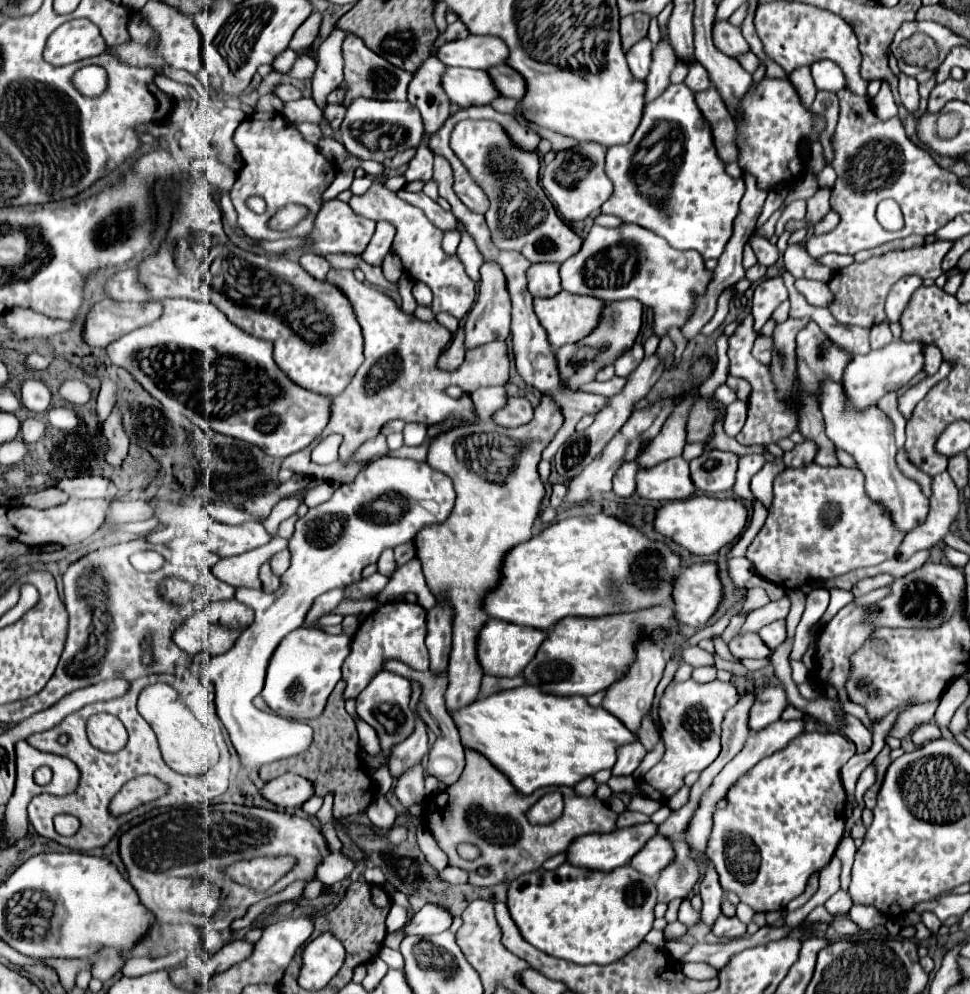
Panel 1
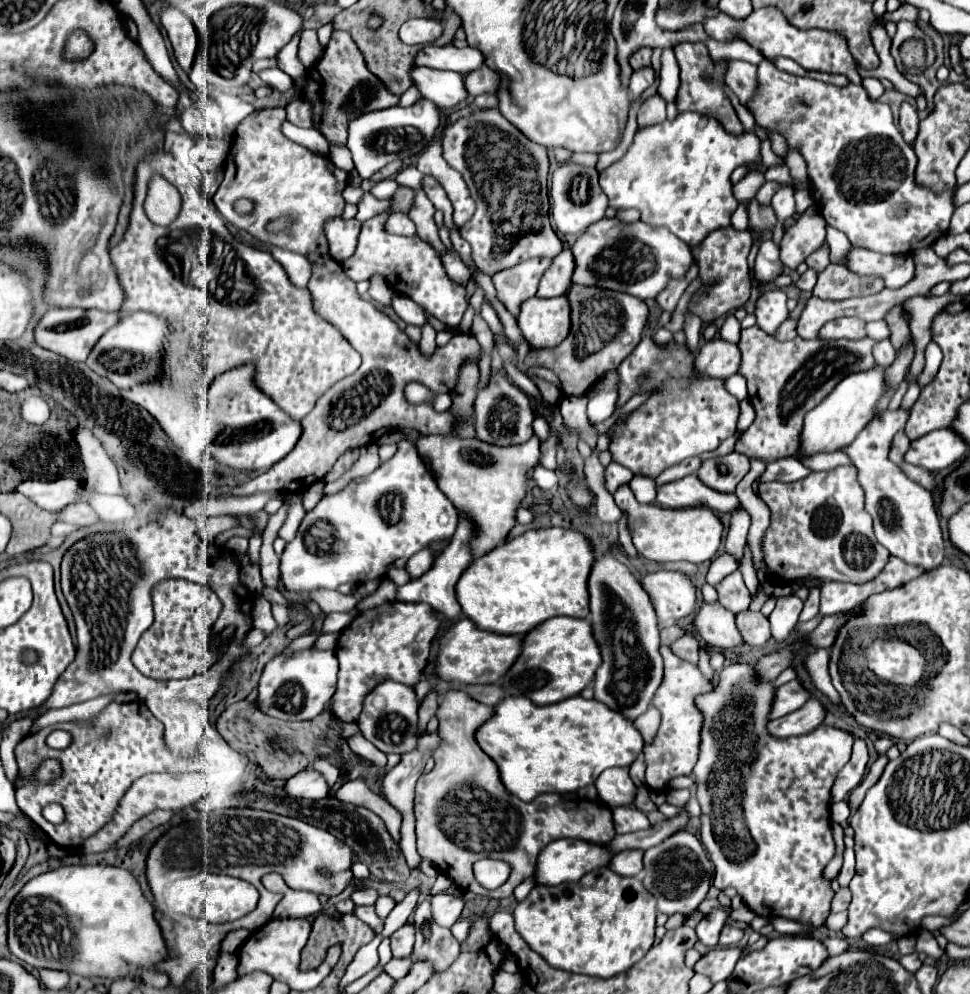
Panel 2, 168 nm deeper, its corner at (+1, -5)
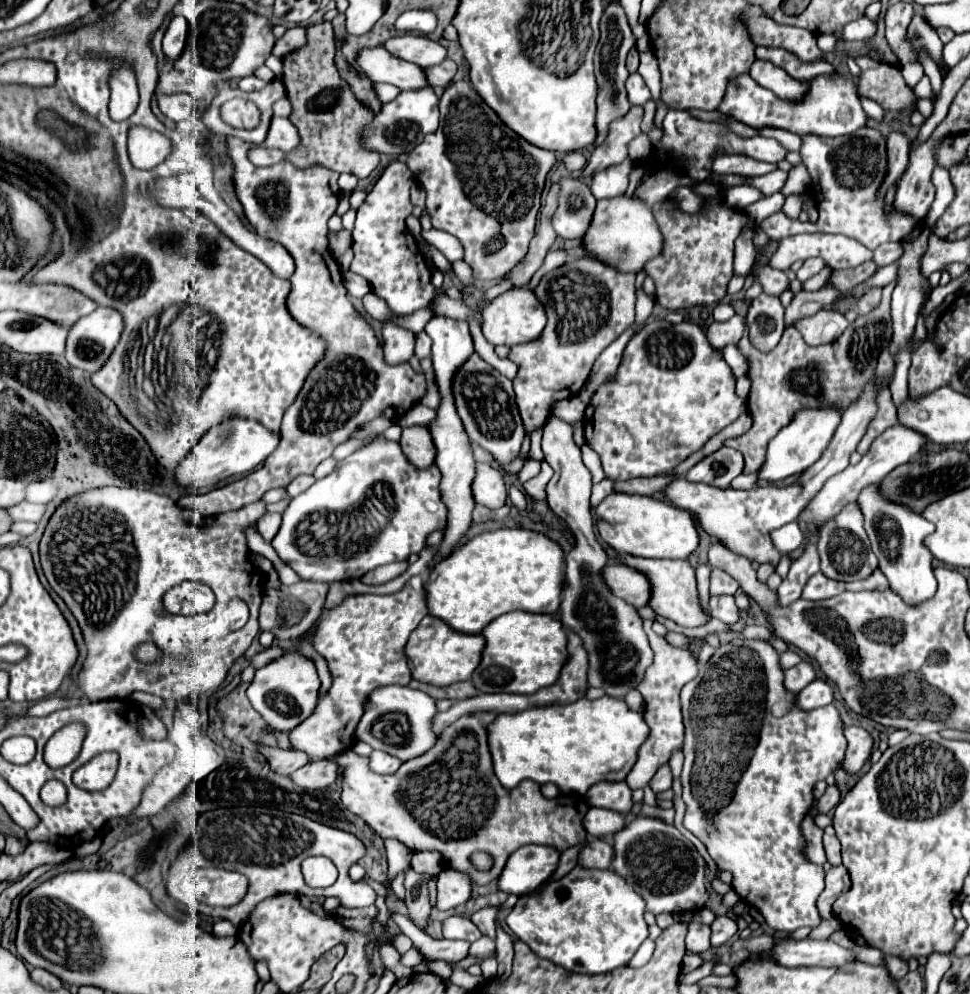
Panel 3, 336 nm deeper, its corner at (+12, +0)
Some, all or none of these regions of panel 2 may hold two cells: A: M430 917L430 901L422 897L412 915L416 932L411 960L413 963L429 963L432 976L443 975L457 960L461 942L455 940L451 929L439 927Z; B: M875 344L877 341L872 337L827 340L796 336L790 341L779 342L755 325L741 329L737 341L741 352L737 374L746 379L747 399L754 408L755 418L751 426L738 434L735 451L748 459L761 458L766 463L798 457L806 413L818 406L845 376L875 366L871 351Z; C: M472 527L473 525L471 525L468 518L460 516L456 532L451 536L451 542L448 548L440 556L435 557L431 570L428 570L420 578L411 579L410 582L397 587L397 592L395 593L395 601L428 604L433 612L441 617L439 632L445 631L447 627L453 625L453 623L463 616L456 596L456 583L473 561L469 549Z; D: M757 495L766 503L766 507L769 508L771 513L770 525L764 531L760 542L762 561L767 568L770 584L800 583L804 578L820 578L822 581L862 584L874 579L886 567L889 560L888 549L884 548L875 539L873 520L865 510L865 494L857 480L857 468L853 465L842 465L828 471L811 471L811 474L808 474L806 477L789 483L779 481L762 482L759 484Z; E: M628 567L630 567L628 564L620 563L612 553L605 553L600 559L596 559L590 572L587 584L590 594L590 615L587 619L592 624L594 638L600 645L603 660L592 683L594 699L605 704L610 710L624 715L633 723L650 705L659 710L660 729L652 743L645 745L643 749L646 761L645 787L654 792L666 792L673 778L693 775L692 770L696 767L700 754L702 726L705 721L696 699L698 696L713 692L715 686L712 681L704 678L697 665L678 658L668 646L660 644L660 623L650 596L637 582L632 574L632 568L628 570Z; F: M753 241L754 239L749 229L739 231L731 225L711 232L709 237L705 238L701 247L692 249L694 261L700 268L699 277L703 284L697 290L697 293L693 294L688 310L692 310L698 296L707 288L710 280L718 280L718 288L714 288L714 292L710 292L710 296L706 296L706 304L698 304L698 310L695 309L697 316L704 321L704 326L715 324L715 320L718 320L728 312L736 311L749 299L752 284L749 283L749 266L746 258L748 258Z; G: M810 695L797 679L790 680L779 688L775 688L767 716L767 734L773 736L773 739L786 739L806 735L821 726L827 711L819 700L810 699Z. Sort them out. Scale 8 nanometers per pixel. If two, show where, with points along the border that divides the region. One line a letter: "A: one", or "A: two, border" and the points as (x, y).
A: one
B: one
C: one
D: one
E: two, border (661, 645), (658, 651), (663, 662), (662, 678), (654, 693), (651, 704)
F: one
G: two, border (809, 699), (793, 711), (767, 721)

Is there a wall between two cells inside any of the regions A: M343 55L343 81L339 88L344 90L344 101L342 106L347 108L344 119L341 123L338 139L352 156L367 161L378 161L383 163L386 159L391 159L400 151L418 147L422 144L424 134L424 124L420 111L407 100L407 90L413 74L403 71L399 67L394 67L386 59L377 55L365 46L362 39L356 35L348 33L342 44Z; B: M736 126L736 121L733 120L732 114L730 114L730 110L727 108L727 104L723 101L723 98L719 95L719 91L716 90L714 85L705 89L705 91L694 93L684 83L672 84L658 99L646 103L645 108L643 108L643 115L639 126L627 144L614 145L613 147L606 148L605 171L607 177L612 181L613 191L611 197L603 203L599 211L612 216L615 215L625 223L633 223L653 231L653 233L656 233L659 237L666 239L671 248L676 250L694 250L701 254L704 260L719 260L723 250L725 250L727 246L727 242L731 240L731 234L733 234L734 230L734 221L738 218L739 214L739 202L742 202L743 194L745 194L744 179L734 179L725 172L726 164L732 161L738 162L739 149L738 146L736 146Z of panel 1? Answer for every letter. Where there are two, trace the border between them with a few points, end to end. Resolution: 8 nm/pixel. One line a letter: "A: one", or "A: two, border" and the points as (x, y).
A: two, border (406, 100), (382, 100), (358, 96), (348, 108)
B: two, border (694, 93), (694, 99), (698, 108), (711, 126), (711, 134), (717, 154), (725, 164)

